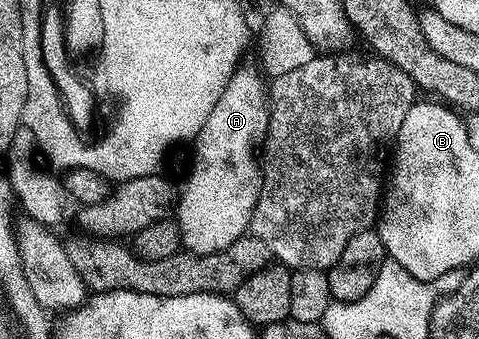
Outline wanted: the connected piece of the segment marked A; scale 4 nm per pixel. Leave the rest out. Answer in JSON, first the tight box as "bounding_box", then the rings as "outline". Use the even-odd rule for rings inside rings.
{"bounding_box":[175,72,269,256],"outline":[[[257,72],[233,74],[227,88],[223,88],[223,96],[219,96],[215,108],[211,108],[211,116],[207,116],[203,128],[199,128],[196,138],[192,139],[193,167],[190,168],[185,183],[179,186],[179,197],[175,202],[175,221],[181,229],[182,247],[194,256],[225,250],[235,244],[235,240],[246,237],[261,191],[261,164],[255,151],[265,141],[269,119],[267,86],[261,80],[263,81],[262,75]]]}

